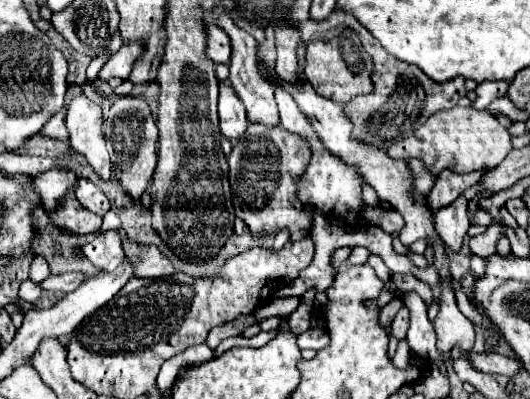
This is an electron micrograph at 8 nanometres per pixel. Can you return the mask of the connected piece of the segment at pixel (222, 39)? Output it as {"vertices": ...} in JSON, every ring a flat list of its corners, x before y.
{"vertices":[[208,16,204,18,204,32,206,32,206,56,214,64,228,64,230,62,230,40,222,28,218,28]]}

